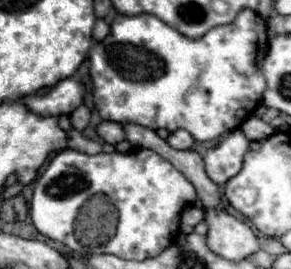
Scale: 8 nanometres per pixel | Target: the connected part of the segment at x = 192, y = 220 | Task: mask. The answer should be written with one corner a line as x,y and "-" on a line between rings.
190,207
190,209
188,209
188,211
184,211
184,215
182,215
180,231
182,231
184,235
192,233
192,231
194,231
194,227
196,227
202,219
204,219
204,209
202,209
202,207

